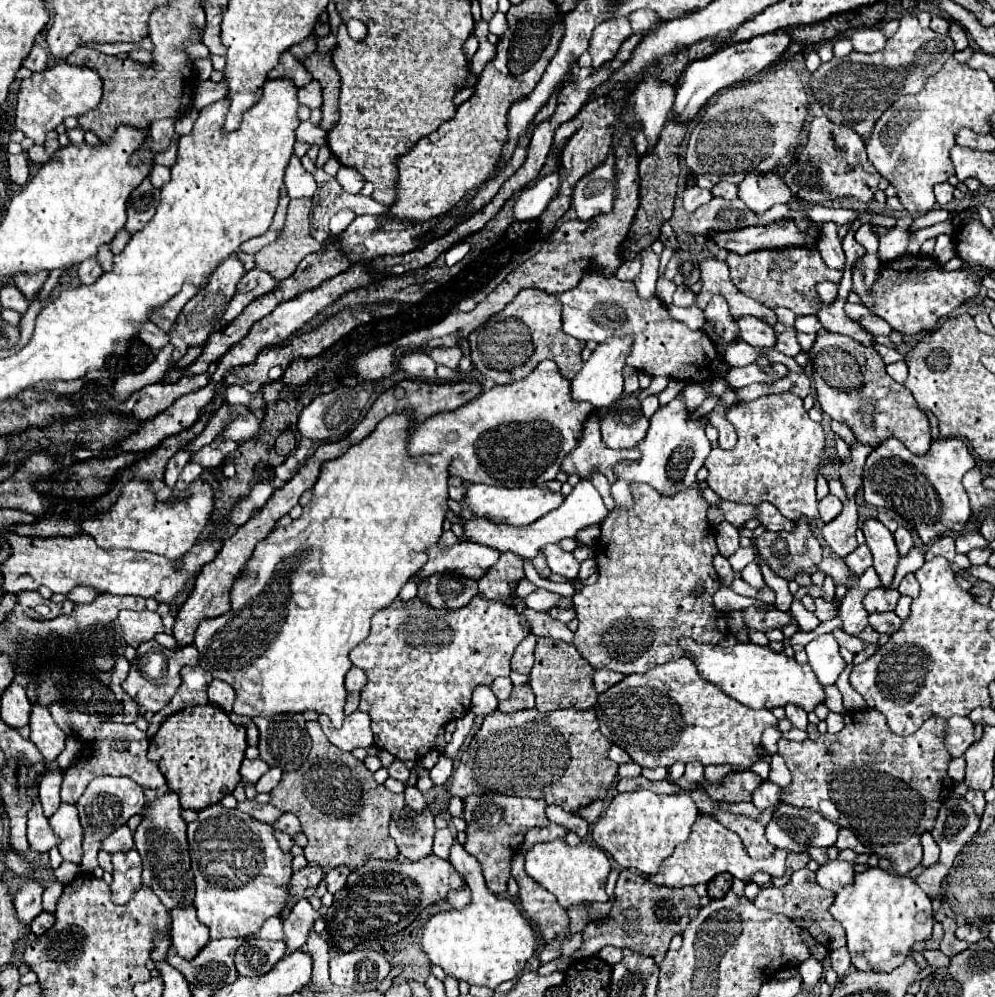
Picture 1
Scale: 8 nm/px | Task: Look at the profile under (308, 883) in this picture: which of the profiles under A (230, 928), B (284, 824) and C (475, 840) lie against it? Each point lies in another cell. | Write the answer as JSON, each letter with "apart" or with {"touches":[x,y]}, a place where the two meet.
{"A":{"touches":[288,886]},"B":"apart","C":"apart"}

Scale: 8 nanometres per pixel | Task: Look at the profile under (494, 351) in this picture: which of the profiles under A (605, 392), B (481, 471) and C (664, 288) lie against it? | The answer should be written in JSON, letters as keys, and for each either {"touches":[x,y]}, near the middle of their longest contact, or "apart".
{"A":{"touches":[578,371]},"B":{"touches":[534,370]},"C":"apart"}

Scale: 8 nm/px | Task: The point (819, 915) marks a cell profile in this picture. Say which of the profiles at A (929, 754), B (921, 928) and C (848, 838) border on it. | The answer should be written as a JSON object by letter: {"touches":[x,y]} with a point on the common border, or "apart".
{"A":"apart","B":{"touches":[838,921]},"C":"apart"}

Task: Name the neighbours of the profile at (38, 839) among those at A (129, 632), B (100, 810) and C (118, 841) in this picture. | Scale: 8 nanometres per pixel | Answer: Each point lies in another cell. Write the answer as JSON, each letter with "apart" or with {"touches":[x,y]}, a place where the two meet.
{"A":"apart","B":"apart","C":"apart"}

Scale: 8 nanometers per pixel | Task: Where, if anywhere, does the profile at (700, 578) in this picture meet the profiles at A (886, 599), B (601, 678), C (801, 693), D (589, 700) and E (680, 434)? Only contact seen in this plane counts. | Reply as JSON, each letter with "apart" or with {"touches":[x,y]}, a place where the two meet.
{"A":"apart","B":{"touches":[612,670]},"C":{"touches":[691,639]},"D":{"touches":[583,656]},"E":{"touches":[655,491]}}

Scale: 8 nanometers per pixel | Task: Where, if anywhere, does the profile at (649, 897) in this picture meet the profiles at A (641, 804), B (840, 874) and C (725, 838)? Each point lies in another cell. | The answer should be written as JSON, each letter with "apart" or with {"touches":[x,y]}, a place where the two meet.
{"A":{"touches":[635,871]},"B":"apart","C":{"touches":[667,885]}}

